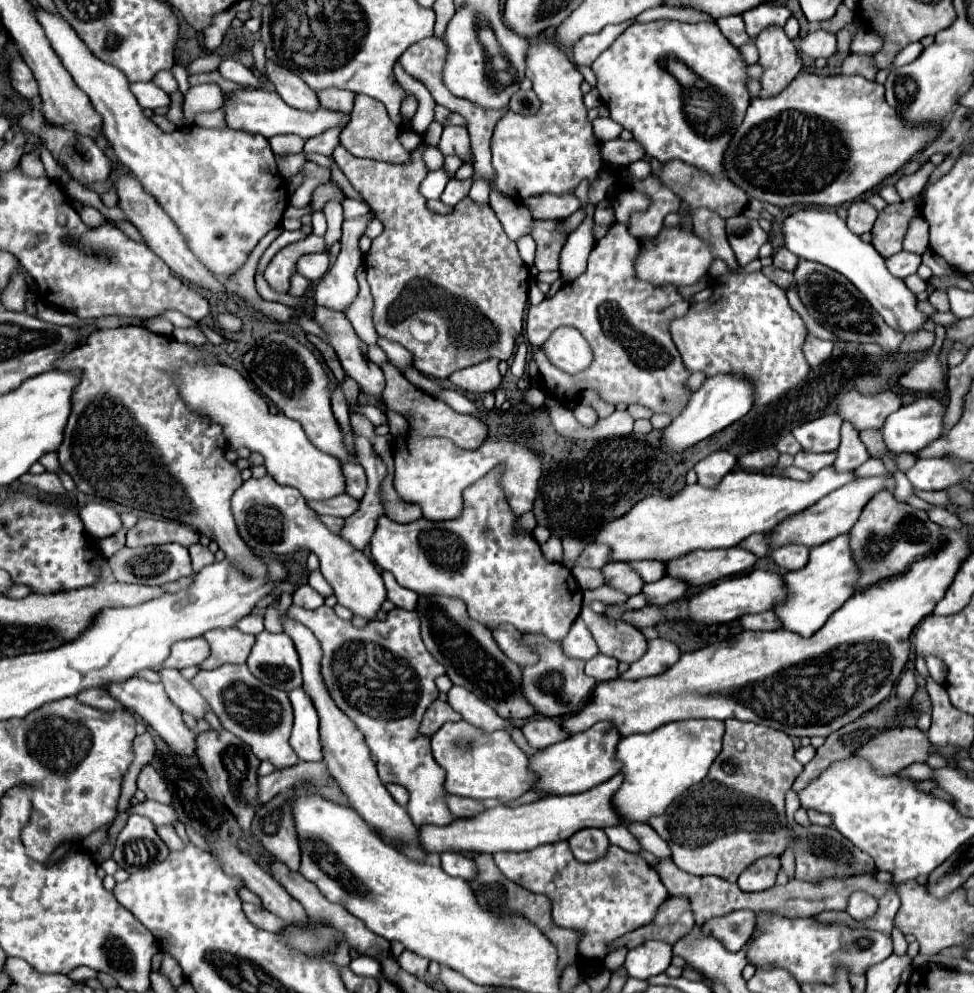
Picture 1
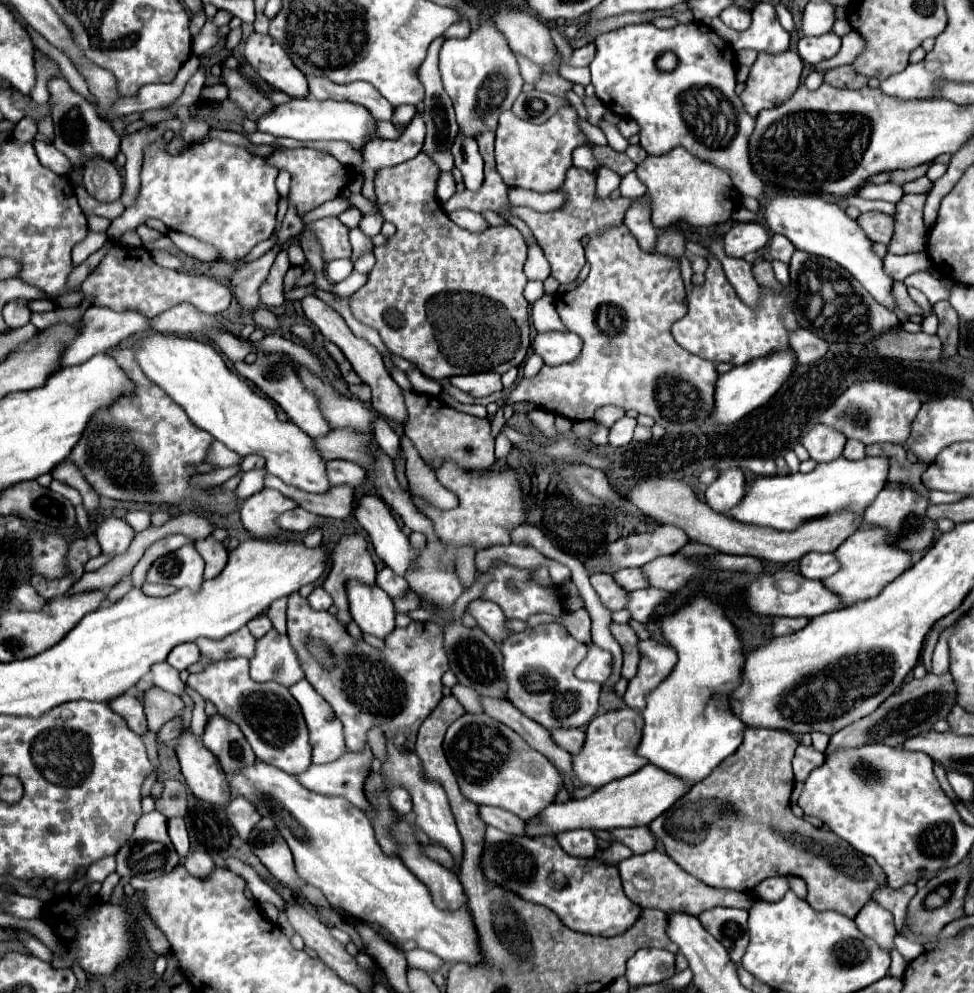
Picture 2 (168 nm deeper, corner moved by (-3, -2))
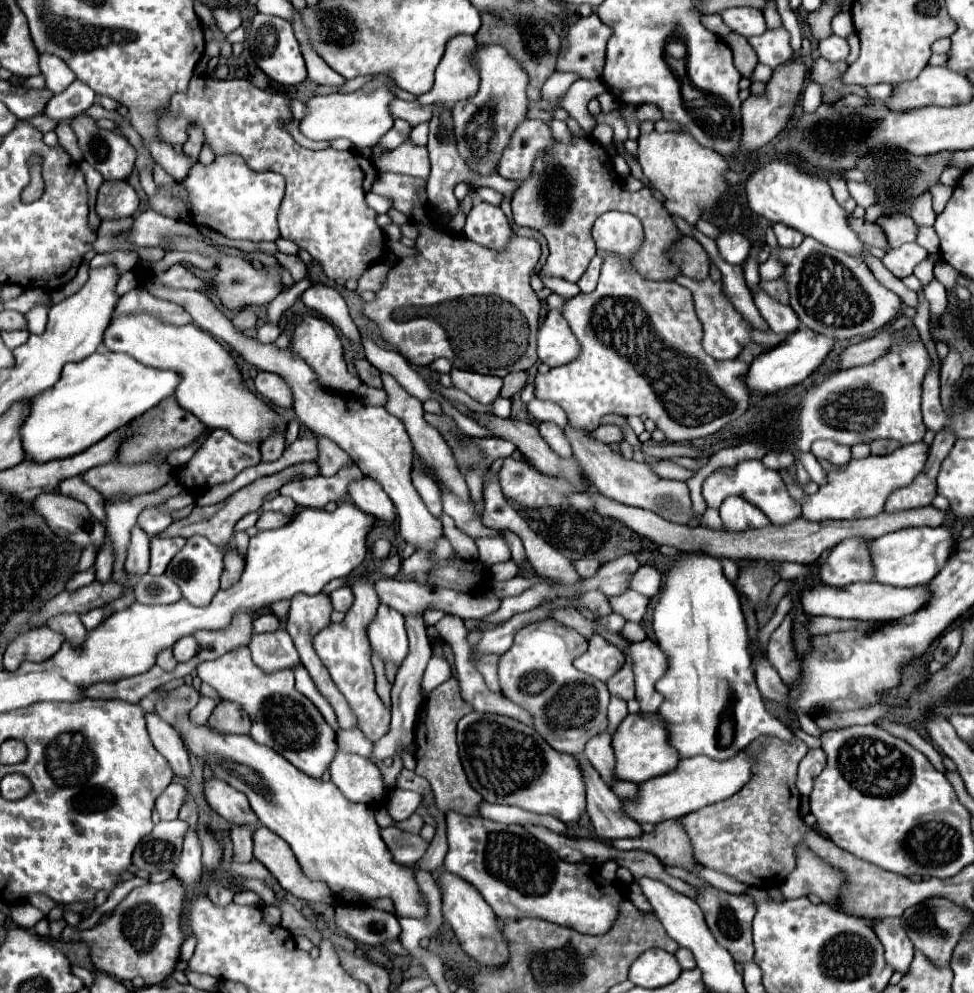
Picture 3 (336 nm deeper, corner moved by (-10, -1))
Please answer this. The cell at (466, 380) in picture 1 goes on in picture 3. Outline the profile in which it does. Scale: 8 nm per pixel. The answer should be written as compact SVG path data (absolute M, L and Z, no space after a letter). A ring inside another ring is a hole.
M451 369L451 381L453 387L469 393L475 401L487 405L493 403L503 387L503 379L501 377L493 377L493 375L479 375L479 373L471 373L471 371L461 371L461 369Z

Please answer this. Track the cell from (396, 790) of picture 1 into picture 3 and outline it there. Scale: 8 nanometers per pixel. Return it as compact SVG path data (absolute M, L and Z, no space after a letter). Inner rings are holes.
M395 789L391 793L391 799L387 803L387 811L393 817L393 821L403 821L411 813L417 811L421 805L421 795L415 791L405 791L405 789Z

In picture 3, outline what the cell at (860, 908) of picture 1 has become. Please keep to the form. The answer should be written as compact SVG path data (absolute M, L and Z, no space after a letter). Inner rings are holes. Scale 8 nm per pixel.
M887 917L887 919L879 919L873 925L875 935L879 937L879 941L885 947L885 959L887 963L901 973L909 971L911 959L913 959L913 945L907 937L907 933L903 933L903 925L899 917Z

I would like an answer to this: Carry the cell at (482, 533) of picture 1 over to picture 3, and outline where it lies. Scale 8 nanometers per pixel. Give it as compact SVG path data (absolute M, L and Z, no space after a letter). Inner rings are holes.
M363 477L349 485L349 495L353 503L367 515L373 515L379 523L391 525L395 521L395 507L389 501L387 493L371 477Z

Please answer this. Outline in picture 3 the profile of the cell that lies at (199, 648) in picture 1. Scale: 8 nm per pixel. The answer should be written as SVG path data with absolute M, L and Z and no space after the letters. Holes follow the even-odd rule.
M191 635L179 639L179 641L173 645L173 655L175 655L175 659L177 659L179 663L189 661L191 657L195 657L195 653L197 653L197 641L195 641L195 637L191 637Z

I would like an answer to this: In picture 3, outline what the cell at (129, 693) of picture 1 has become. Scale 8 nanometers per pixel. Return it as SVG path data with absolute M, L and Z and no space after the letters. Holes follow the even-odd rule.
M211 777L203 785L203 793L205 793L209 807L215 813L219 813L221 817L225 817L227 821L237 823L237 825L257 823L257 817L251 811L247 797L243 793L239 793L237 789L233 789L231 785L227 785L225 781Z

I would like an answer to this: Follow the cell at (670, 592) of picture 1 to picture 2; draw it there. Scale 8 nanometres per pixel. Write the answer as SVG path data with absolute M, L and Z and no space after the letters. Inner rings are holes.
M652 586L650 588L642 588L642 590L634 590L634 592L628 592L626 610L630 612L632 620L646 622L650 618L650 614L654 612L656 604L660 604L666 598L668 598L668 592L656 590Z

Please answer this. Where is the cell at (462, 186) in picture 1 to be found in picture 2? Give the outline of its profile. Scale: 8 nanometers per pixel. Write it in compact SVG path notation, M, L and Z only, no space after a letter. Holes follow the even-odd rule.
M494 132L480 134L480 138L476 138L476 142L478 142L480 154L484 158L484 184L482 184L480 192L464 190L462 194L454 194L448 202L444 202L444 210L454 212L454 210L466 208L472 212L492 210L498 214L508 214L512 208L508 202L508 186L502 182L502 178L494 166Z

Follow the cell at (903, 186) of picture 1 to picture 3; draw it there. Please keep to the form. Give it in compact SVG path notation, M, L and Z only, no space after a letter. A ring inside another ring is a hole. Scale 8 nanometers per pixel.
M937 183L937 185L933 185L933 189L929 193L933 197L933 211L935 213L941 213L945 209L951 193L953 193L953 187L947 187L943 183Z

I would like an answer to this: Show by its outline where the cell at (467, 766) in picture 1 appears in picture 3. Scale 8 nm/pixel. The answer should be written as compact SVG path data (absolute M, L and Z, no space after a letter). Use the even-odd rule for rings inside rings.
M473 711L457 723L457 745L471 787L487 803L549 813L563 823L579 821L579 815L585 811L585 783L579 763L547 745L533 727L503 715Z

